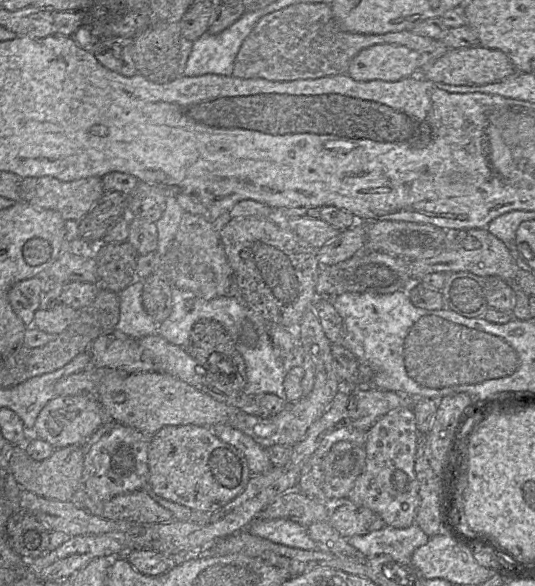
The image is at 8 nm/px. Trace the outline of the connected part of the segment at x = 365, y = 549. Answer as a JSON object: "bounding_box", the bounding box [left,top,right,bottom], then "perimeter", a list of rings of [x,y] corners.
{"bounding_box":[346,524,430,566],"perimeter":[[[416,524],[407,528],[383,528],[366,535],[346,538],[348,543],[367,558],[386,554],[404,566],[411,566],[413,552],[425,545],[430,537]]]}

